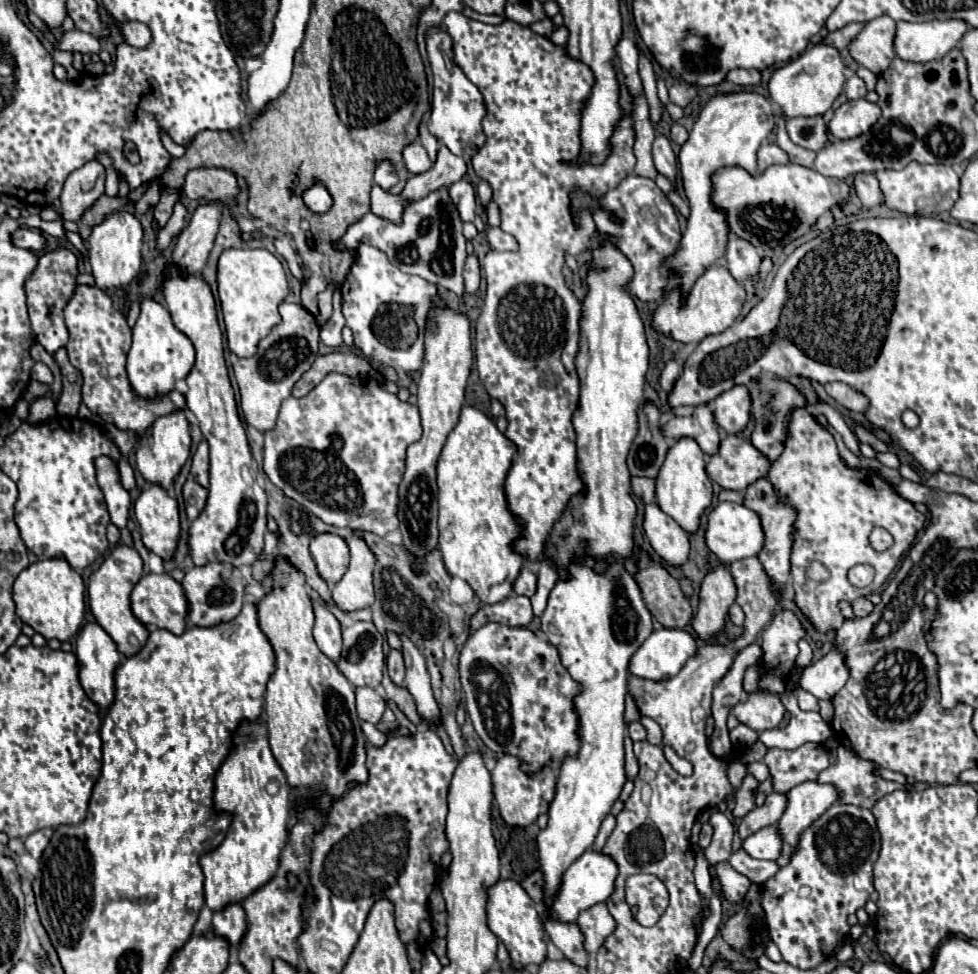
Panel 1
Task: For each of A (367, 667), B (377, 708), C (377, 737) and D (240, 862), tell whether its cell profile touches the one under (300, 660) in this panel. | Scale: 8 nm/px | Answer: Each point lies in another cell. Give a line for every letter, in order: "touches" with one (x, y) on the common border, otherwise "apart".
A: touches (344, 675)
B: touches (355, 704)
C: touches (362, 731)
D: touches (274, 755)

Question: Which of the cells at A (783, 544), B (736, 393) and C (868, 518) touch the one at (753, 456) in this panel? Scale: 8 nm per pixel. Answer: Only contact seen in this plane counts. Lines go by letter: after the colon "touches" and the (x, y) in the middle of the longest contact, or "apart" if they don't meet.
A: touches (754, 482)
B: touches (730, 434)
C: touches (768, 469)

